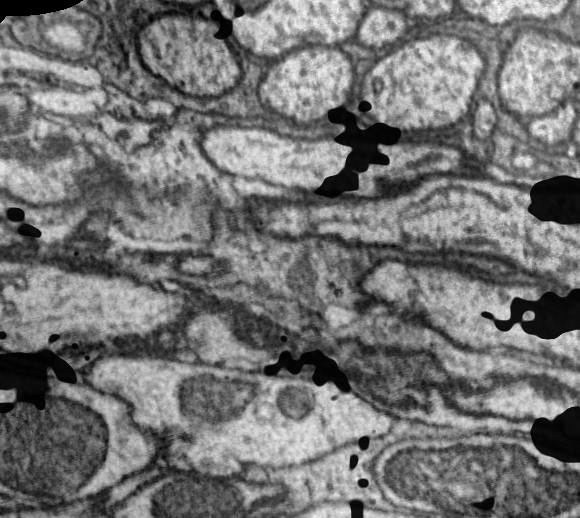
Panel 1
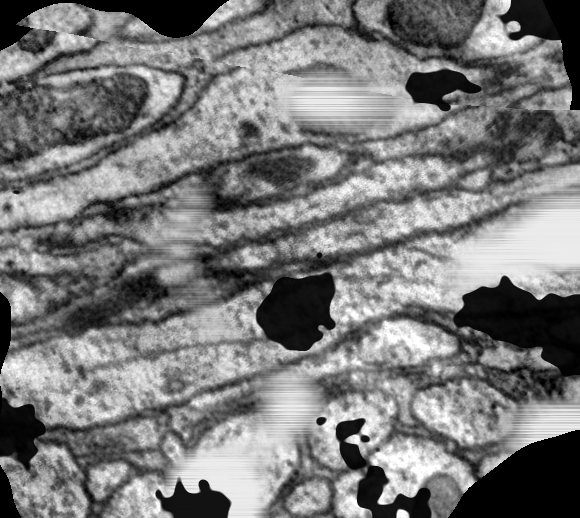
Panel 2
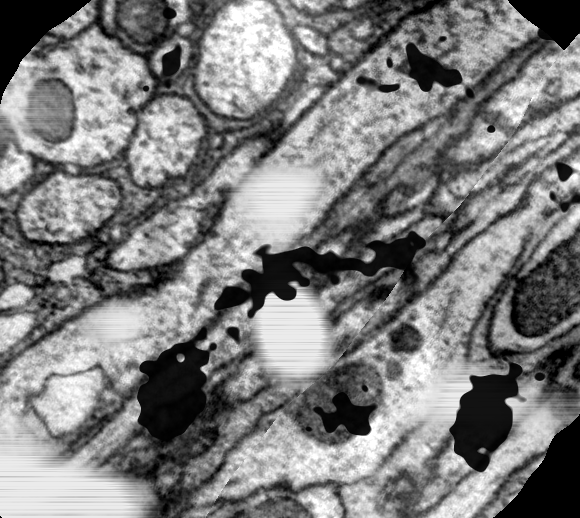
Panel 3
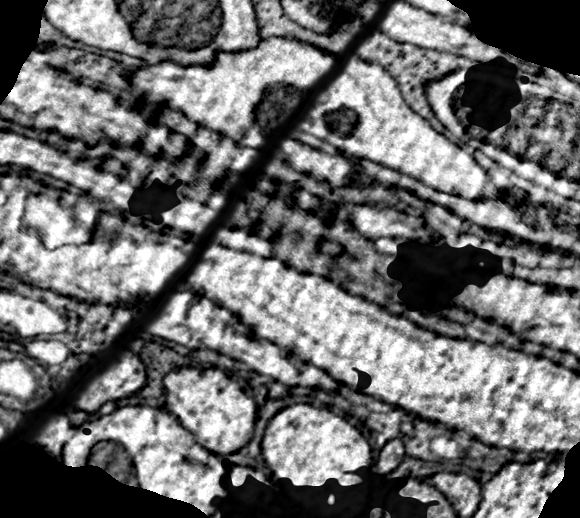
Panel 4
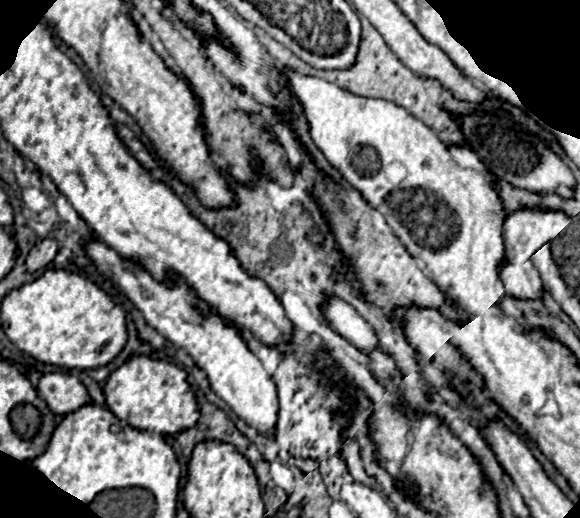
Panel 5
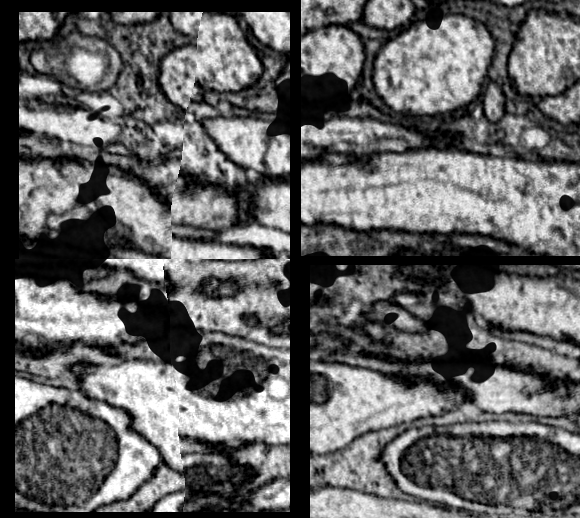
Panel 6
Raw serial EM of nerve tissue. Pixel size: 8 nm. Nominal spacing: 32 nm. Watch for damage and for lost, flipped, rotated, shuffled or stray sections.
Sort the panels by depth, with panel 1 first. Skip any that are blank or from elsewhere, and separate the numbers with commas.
1, 5, 6, 4, 3, 2

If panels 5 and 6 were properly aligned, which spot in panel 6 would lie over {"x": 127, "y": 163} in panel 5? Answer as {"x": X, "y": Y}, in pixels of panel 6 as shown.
{"x": 487, "y": 226}

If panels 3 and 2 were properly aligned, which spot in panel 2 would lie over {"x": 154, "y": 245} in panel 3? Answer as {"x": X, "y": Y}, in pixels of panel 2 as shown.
{"x": 407, "y": 339}

